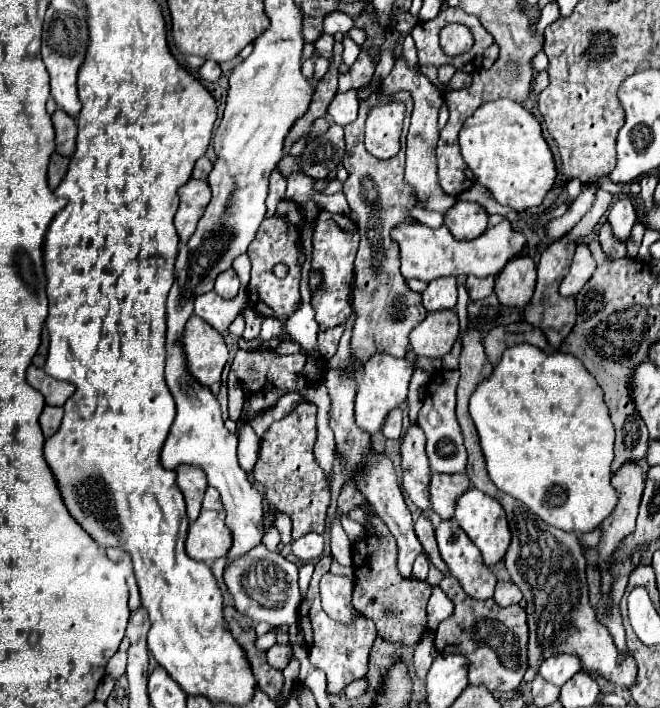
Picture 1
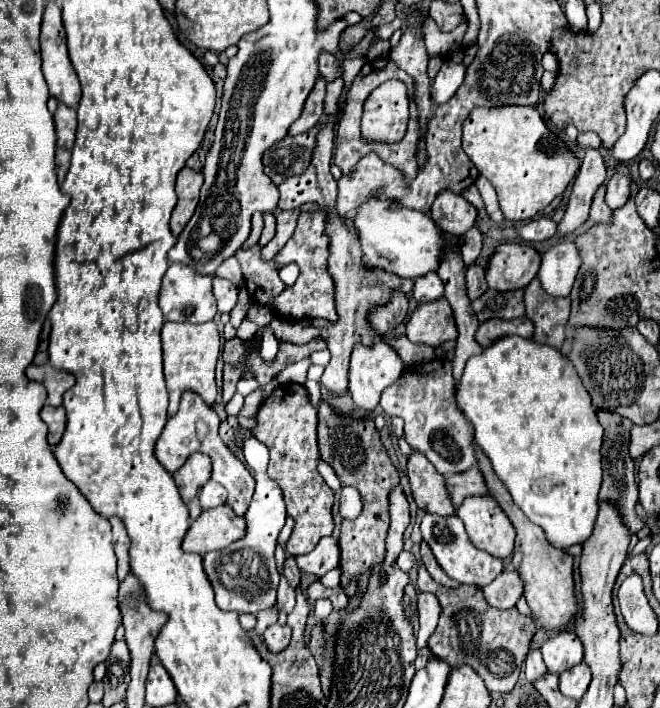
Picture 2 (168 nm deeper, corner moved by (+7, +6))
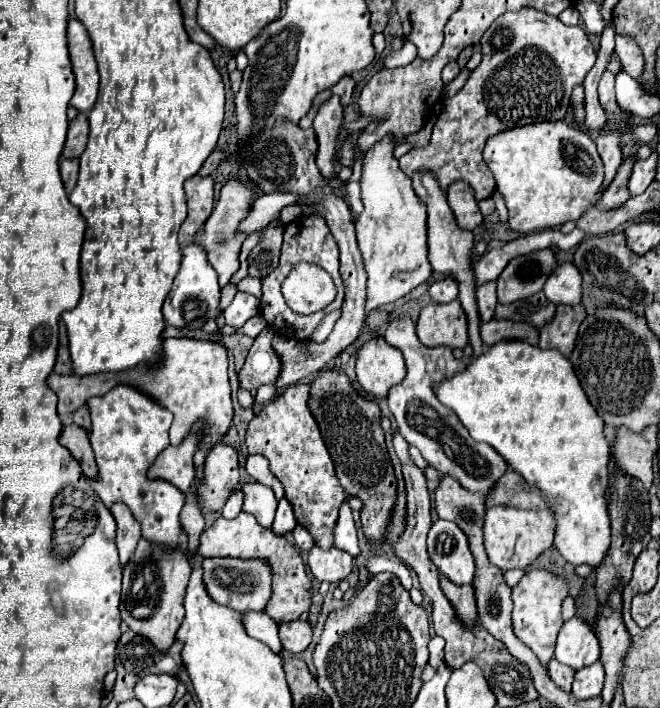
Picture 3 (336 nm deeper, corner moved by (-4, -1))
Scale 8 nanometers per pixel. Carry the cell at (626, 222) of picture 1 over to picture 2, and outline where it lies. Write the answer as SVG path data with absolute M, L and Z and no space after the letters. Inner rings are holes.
M614 173L606 185L606 203L610 209L618 209L622 207L628 197L630 197L630 175L620 175L620 173Z

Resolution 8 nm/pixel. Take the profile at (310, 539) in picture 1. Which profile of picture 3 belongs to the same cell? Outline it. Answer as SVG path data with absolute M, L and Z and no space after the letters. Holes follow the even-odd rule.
M313 546L307 556L307 566L317 582L337 584L337 582L345 580L347 574L351 572L353 556L339 548L319 550L317 546Z

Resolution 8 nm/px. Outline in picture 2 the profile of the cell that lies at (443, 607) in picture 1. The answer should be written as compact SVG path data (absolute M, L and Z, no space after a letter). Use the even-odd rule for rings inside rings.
M420 593L418 595L418 611L420 611L420 631L416 635L416 641L418 641L418 649L422 649L422 647L428 645L428 639L436 629L438 615L440 615L440 605L434 599L434 595Z

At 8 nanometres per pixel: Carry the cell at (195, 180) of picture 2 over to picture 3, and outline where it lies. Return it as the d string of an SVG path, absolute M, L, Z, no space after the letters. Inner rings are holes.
M193 176L185 182L187 194L187 220L181 224L179 230L179 244L187 246L193 242L195 232L205 224L207 216L213 210L213 178Z

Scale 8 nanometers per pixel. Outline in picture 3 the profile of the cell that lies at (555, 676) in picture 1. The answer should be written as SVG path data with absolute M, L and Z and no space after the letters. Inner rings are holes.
M579 616L567 620L557 636L555 658L573 670L595 664L599 660L599 642L593 628Z

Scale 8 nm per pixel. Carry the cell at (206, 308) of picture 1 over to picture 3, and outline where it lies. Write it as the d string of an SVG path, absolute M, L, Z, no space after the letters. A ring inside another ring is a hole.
M189 244L183 250L183 260L181 260L181 270L175 276L173 288L163 304L163 316L169 326L175 326L179 330L201 330L207 320L217 320L221 316L219 308L219 298L221 298L221 286L217 282L217 272L209 266L205 252L197 244Z

